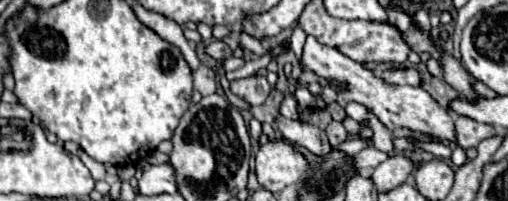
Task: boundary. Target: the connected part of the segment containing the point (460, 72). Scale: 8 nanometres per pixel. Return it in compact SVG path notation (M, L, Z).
M442 52L440 56L440 66L442 66L442 78L464 98L472 98L472 102L476 102L476 98L480 98L480 94L474 92L472 84L474 78L472 74L468 74L468 70L462 66L462 62L458 58L454 58L452 54Z

